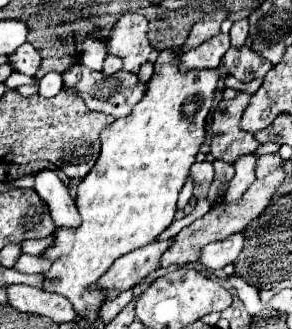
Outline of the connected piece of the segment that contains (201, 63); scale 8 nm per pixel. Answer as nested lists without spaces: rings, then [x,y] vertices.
[[[219,34],[207,42],[203,42],[201,46],[181,54],[179,68],[181,68],[181,72],[217,68],[221,64],[223,54],[227,52],[227,48],[229,48],[229,34]]]

